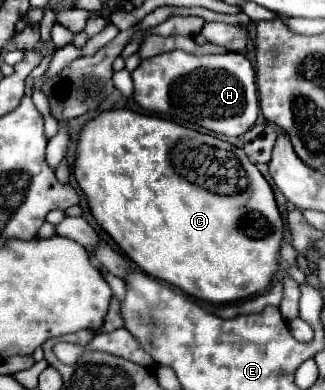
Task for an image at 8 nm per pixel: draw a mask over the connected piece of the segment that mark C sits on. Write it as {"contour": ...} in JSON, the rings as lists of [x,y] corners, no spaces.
{"contour":[[[109,109],[109,111],[101,111],[95,119],[87,121],[81,127],[77,149],[75,149],[73,175],[77,179],[79,189],[87,197],[89,211],[91,211],[93,219],[97,221],[97,225],[103,231],[107,231],[111,235],[111,239],[123,249],[123,253],[133,263],[137,263],[139,269],[145,271],[147,275],[161,279],[161,281],[167,281],[167,283],[183,289],[187,295],[201,299],[201,301],[207,301],[207,303],[215,303],[215,305],[241,301],[245,297],[253,297],[257,293],[263,293],[269,287],[269,281],[271,281],[273,273],[277,271],[277,263],[279,263],[277,251],[279,251],[279,245],[283,239],[283,221],[281,221],[281,213],[277,209],[277,203],[275,203],[275,197],[273,197],[269,183],[263,179],[263,175],[255,167],[255,163],[251,163],[249,157],[245,157],[245,151],[241,147],[235,147],[223,139],[209,135],[209,133],[201,133],[201,131],[183,127],[183,125],[169,121],[169,119],[149,117],[143,113],[135,113],[131,109]]]}

